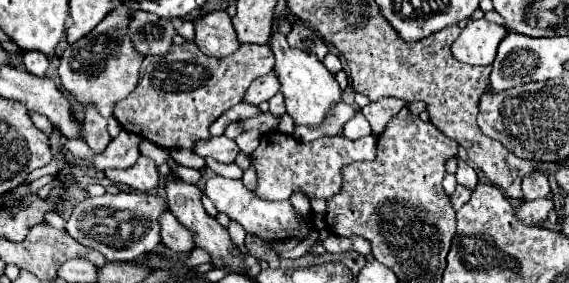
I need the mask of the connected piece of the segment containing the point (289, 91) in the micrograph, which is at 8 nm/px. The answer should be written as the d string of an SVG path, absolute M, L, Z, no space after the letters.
M280 31L270 35L268 45L270 45L272 55L274 55L272 71L276 73L276 77L280 81L280 93L284 95L286 113L296 121L296 125L318 125L318 123L322 123L330 105L342 99L342 89L338 87L334 75L324 67L322 61L318 61L318 57L312 57L306 51L290 47L286 37Z

